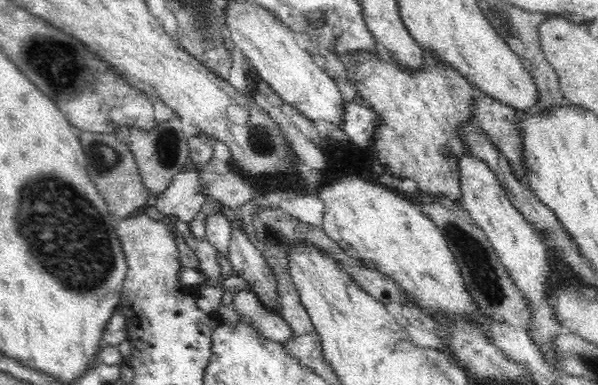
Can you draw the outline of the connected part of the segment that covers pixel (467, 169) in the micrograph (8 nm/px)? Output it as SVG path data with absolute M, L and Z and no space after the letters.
M464 154L464 158L458 160L460 169L460 185L462 200L469 219L476 223L488 235L492 247L496 249L502 265L507 270L511 280L522 293L528 307L530 307L530 330L528 335L536 345L540 345L546 359L550 359L558 369L561 369L555 355L553 340L556 335L564 330L564 326L557 320L548 298L550 289L548 278L551 270L548 263L547 248L534 227L526 221L526 218L512 205L504 187L492 172L489 165L480 158L470 154Z

